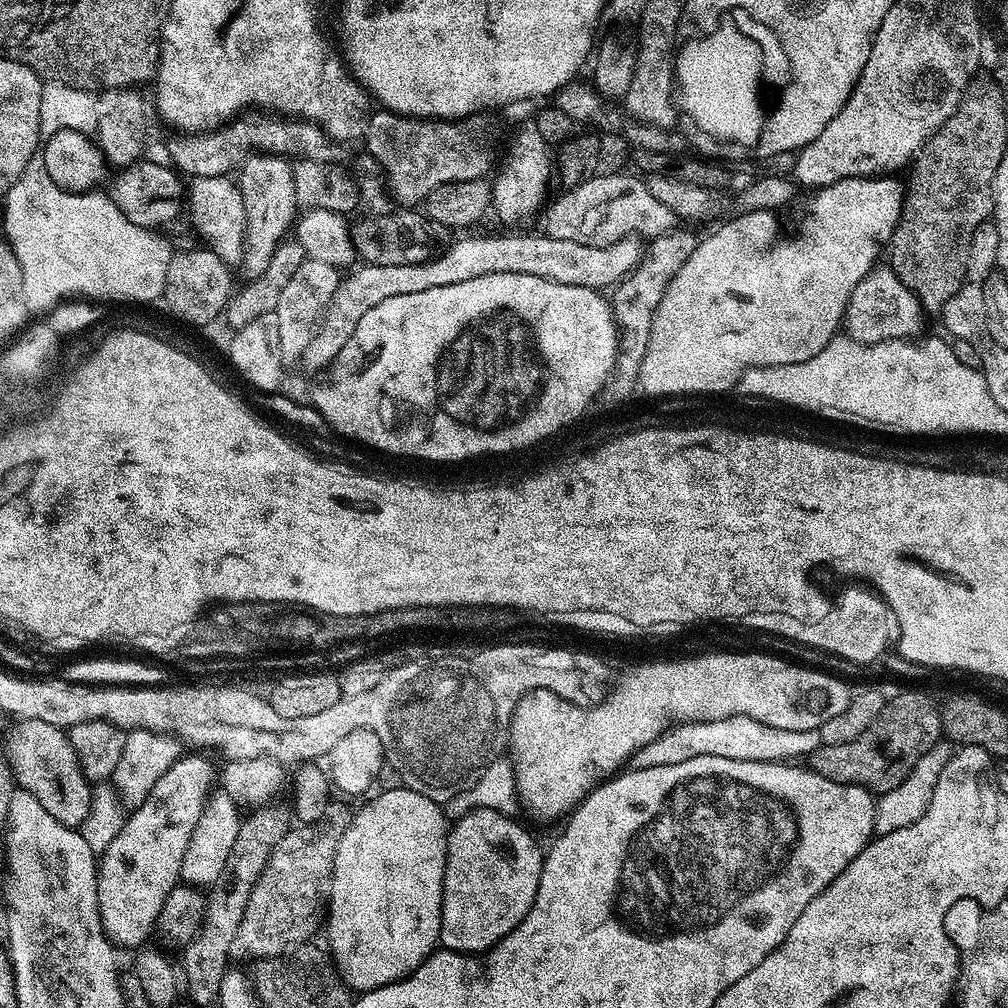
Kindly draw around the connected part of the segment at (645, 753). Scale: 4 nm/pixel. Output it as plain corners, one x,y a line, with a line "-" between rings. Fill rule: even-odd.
731,716
708,722
673,723
658,738
642,746
634,757
635,767
674,766
674,762
686,762
686,758
734,758
742,762
796,762
811,756
820,747
817,730
778,730
778,726
766,726
766,722
754,722
754,718

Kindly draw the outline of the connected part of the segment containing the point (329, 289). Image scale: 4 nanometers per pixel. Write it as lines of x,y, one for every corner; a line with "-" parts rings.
306,258
292,273
288,283
280,291
273,310
275,321
278,322
278,344
283,363
299,361
303,357
304,350
311,342
319,319
337,290
339,281
339,269
327,265
326,262
318,262
317,259

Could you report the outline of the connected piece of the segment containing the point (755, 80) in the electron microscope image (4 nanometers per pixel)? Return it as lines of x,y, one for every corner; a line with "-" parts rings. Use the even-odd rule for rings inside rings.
724,22
715,31
695,38
696,40
679,49
676,58
676,86
679,98
686,102
685,115
694,126
702,124
711,134
736,138
743,148
753,147
761,136
766,119
766,108
764,112
760,98
760,88
762,89
760,47
731,22

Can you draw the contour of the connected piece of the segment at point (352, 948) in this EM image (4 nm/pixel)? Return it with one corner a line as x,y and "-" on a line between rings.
397,786
381,796
376,796
361,812
357,811
352,817
346,834
342,834
342,842
338,842
338,850
334,854
334,870
332,871
332,893
328,896
326,905
326,924
328,920
328,944
327,951
330,959
336,965
336,971
340,973
345,984
353,993
378,990
387,984
393,984
404,980
426,958
437,951
440,944
440,927
442,926
442,882
444,881
444,867
446,866
446,842
450,827
449,817
444,815
441,805
435,804
430,798
418,794
414,790

